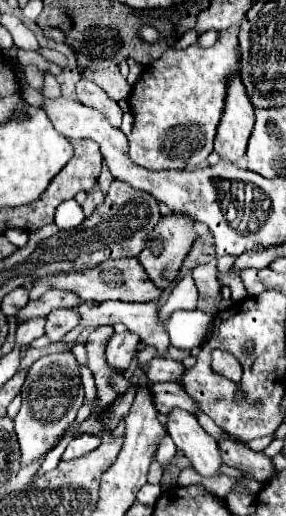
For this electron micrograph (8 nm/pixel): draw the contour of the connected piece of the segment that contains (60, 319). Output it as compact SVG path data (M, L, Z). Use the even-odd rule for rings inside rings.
M57 309L51 311L45 323L45 335L51 343L61 341L73 327L77 327L77 311L75 309Z

